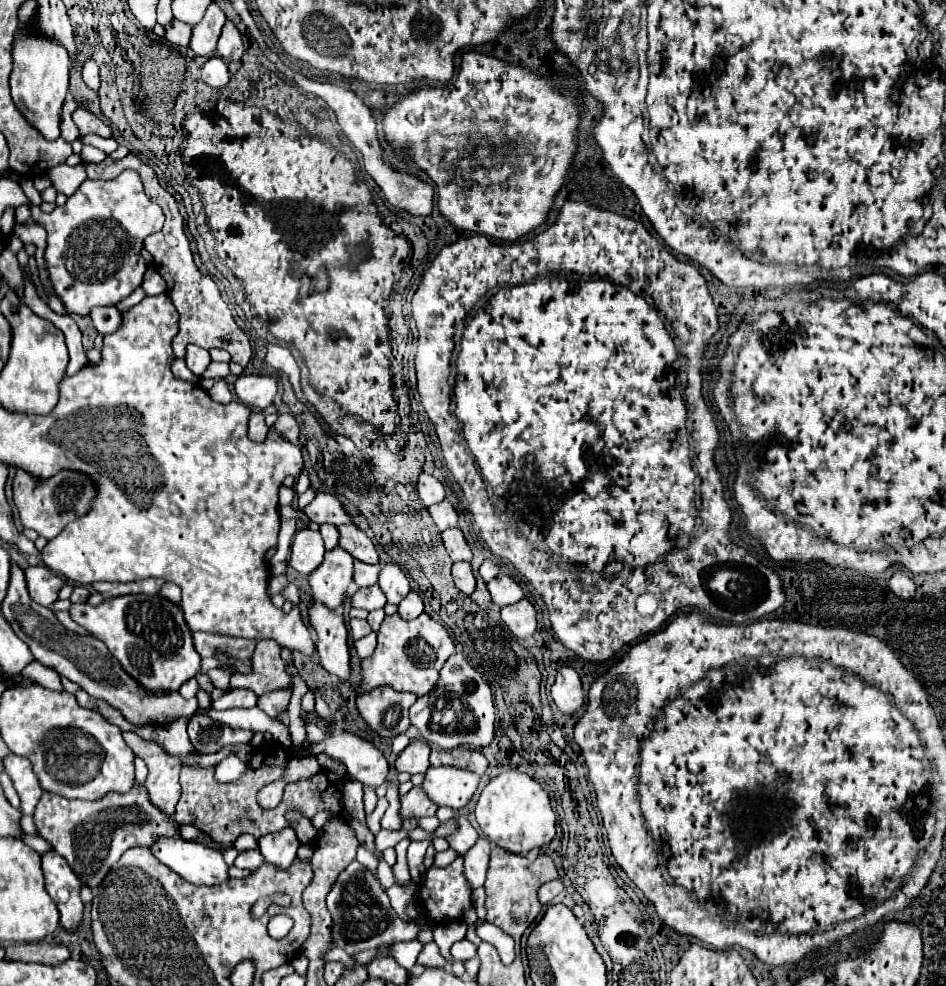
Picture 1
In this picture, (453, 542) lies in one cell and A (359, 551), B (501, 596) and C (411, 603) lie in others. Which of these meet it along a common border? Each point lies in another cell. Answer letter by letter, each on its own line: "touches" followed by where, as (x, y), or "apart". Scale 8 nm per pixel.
A: apart
B: apart
C: apart

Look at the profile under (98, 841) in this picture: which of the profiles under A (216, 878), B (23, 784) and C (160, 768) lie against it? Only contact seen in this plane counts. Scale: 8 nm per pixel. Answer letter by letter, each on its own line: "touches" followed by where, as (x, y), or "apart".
A: touches (163, 837)
B: touches (36, 804)
C: touches (155, 804)

